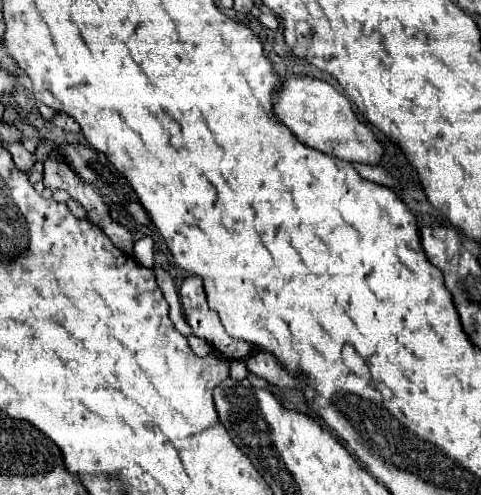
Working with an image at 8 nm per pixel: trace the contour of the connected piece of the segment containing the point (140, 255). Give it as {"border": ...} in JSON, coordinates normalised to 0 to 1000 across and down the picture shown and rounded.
{"border":[[[301,477],[281,489],[277,519],[293,535],[316,541],[320,537],[320,487],[312,477]]]}

